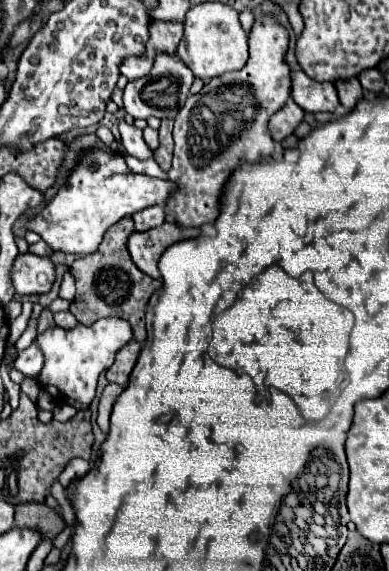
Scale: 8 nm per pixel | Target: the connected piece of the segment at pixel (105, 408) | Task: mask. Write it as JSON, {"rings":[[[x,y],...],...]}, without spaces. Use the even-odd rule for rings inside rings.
{"rings":[[[109,383],[101,395],[101,401],[99,401],[99,417],[97,417],[97,423],[101,427],[103,433],[109,433],[109,415],[111,415],[111,409],[113,409],[113,403],[115,399],[123,393],[123,387],[117,385],[117,383]]]}

